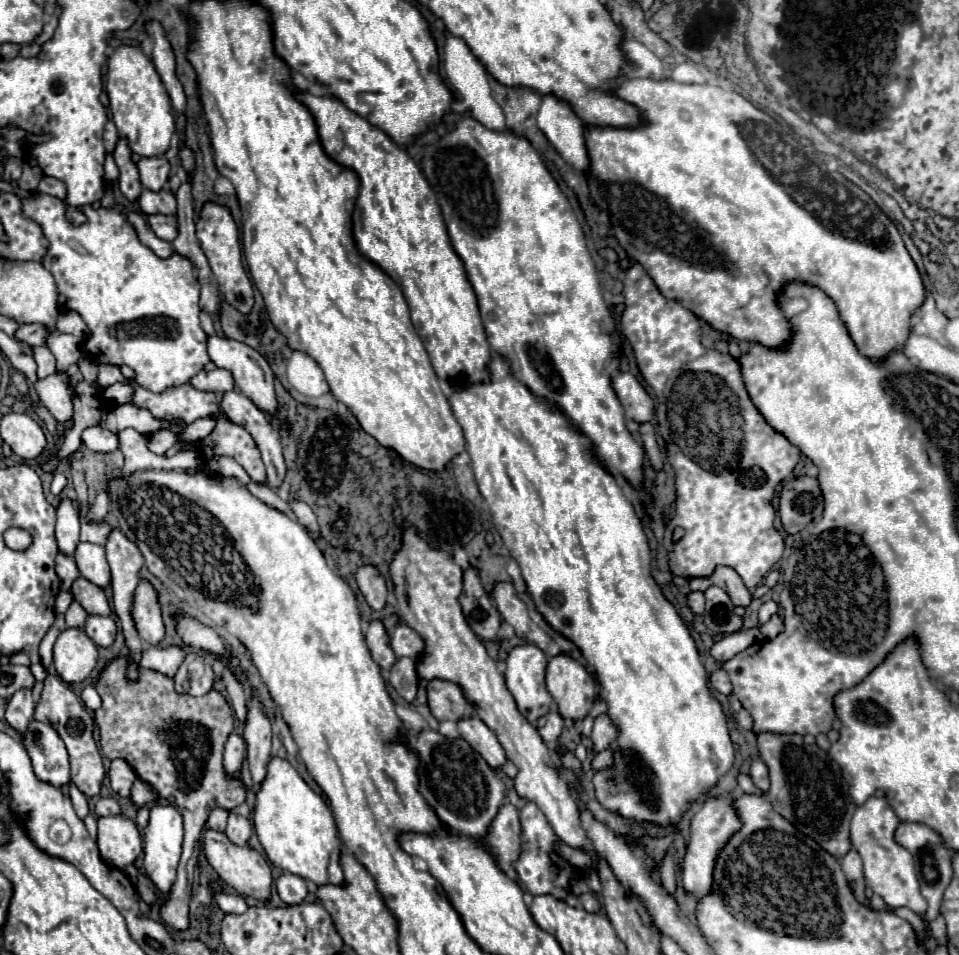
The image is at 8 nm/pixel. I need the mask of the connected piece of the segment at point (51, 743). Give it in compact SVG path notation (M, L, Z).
M30 720L26 732L22 732L22 744L32 760L34 774L42 782L56 788L64 788L72 782L66 746L50 724Z

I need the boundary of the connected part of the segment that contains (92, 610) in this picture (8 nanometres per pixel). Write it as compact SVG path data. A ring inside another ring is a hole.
M78 578L72 584L72 596L74 596L76 602L82 604L82 608L88 614L98 614L98 616L110 614L110 606L108 606L108 600L104 596L104 590L94 586L92 582L88 582L84 578Z

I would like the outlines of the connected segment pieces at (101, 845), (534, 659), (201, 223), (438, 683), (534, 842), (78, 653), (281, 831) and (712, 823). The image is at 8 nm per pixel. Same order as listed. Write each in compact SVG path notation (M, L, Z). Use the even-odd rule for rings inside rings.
M126 814L98 818L98 850L118 868L132 864L144 850L136 822Z
M520 644L516 646L508 658L506 658L506 670L504 670L504 676L506 676L506 686L510 690L510 694L514 696L516 704L518 704L518 710L522 712L522 716L534 724L540 716L548 714L552 710L552 702L554 698L550 696L550 692L546 690L546 682L544 682L544 672L546 672L546 654L536 646L536 644Z
M208 200L202 206L198 220L196 220L196 238L200 240L200 246L202 246L208 262L210 262L210 268L218 280L220 292L224 294L226 302L232 308L236 308L238 312L250 314L250 310L254 306L254 290L252 290L250 278L248 278L244 264L242 264L242 248L240 248L240 240L238 240L238 226L230 214L230 208L224 204ZM236 294L244 294L244 302L238 302Z
M430 680L428 688L430 712L438 720L458 720L460 716L470 716L472 706L466 702L460 686L446 680Z
M528 802L522 810L520 810L520 822L522 822L522 844L524 844L524 852L520 856L520 860L514 864L518 878L526 884L528 892L532 896L554 896L558 900L564 900L568 896L568 878L572 878L574 868L564 862L556 850L554 850L554 842L558 840L554 836L554 830L550 828L548 820L544 818L544 814L540 812L538 806L534 806L532 802Z
M66 628L54 644L54 668L68 684L82 682L96 666L96 644L80 628Z
M282 758L270 760L268 776L256 792L254 828L274 866L304 880L312 880L316 886L344 886L340 864L342 840L338 836L334 816L324 798L310 790L300 774Z
M708 798L690 822L690 844L682 864L682 884L694 896L706 896L712 888L712 868L716 852L728 842L728 836L740 828L740 818L732 808L732 800Z

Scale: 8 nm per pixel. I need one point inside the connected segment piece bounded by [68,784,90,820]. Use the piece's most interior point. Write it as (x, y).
(78, 799)

